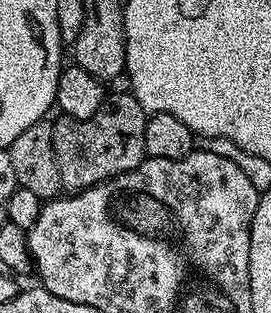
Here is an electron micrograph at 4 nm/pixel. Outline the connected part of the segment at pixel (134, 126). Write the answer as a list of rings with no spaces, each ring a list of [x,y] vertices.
[[[130,92],[107,99],[94,116],[78,121],[76,118],[57,117],[52,122],[52,139],[56,145],[56,163],[61,187],[75,192],[97,186],[108,178],[116,178],[127,170],[138,168],[144,153],[144,129],[148,123],[142,104]]]

